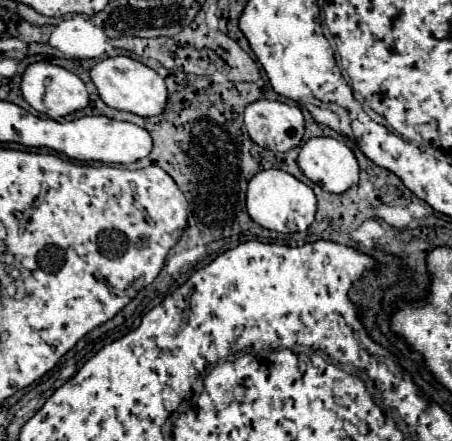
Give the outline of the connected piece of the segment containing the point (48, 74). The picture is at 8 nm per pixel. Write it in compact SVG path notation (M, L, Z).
M33 63L25 69L23 73L23 81L21 81L21 91L25 101L39 113L49 115L51 119L59 119L65 117L69 113L81 111L89 105L89 93L85 83L71 71L51 65L51 63Z

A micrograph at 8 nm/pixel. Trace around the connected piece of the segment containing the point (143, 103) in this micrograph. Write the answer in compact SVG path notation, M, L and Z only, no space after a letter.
M119 55L119 57L109 57L109 59L99 61L91 69L91 81L95 83L103 103L113 109L129 111L139 117L155 117L165 111L165 105L167 105L165 81L153 69L149 69L147 65L143 65L131 57Z

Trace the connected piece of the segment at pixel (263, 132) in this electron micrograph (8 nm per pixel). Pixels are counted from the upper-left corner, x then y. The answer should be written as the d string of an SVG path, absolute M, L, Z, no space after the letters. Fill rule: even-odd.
M255 101L245 107L245 127L259 147L269 151L289 151L301 143L303 113L297 105Z

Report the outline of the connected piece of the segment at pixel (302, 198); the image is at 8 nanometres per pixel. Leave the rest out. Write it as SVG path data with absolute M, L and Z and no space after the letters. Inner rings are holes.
M281 169L259 171L249 181L247 213L257 225L265 229L271 229L277 233L305 233L315 219L315 209L317 209L317 199L313 189Z

